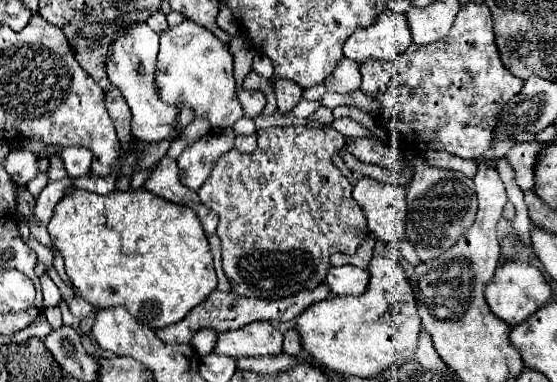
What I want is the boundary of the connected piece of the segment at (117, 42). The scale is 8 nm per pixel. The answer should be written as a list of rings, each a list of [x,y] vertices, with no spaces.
[[[136,23],[134,27],[126,27],[126,31],[118,31],[118,39],[114,39],[114,43],[110,45],[110,55],[106,55],[108,79],[114,87],[122,91],[128,107],[132,109],[132,135],[148,143],[156,143],[160,139],[174,139],[178,119],[178,109],[158,99],[154,83],[156,55],[158,35],[146,23]]]

